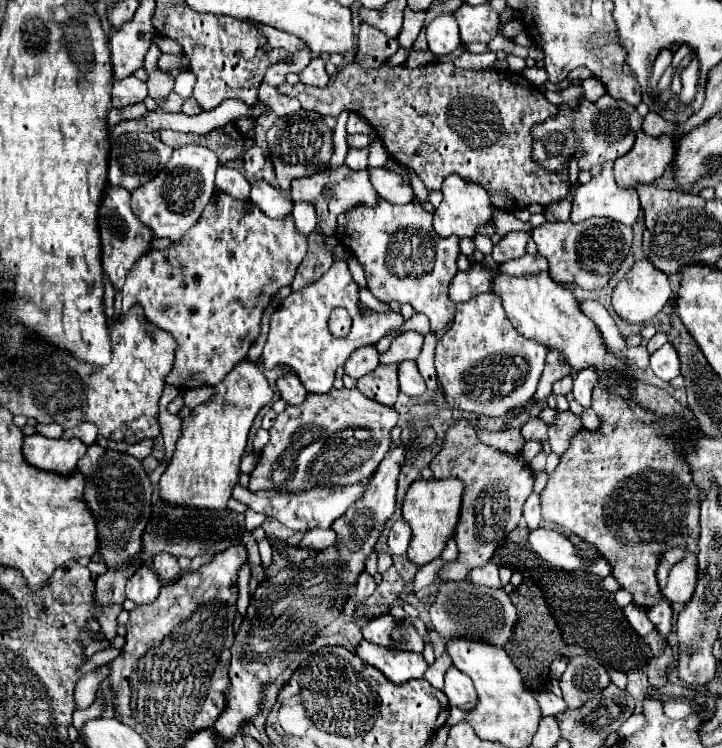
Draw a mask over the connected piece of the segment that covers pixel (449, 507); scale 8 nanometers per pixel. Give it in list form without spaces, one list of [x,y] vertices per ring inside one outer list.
[[[455,477],[449,479],[417,479],[411,483],[411,487],[405,493],[403,499],[403,519],[409,523],[413,537],[407,549],[407,559],[415,563],[417,567],[423,567],[425,563],[437,559],[449,541],[453,537],[457,519],[459,519],[459,509],[461,509],[461,497],[463,497],[463,483]]]

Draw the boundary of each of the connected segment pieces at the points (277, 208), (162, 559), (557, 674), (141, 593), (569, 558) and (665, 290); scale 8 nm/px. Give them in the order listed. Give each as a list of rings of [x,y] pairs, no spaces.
[[[259,181],[251,187],[251,201],[271,219],[285,219],[293,209],[293,201],[265,181]]]
[[[155,555],[153,559],[155,571],[165,579],[165,581],[173,581],[179,575],[179,563],[173,555]]]
[[[565,656],[555,659],[550,666],[550,677],[553,677],[551,679],[559,680],[564,673],[568,662],[569,658]]]
[[[143,565],[127,581],[125,597],[131,599],[135,605],[147,605],[147,603],[151,603],[159,595],[159,589],[161,589],[161,583],[159,583],[157,575]]]
[[[531,529],[529,537],[527,537],[531,549],[543,557],[543,561],[547,561],[551,567],[555,569],[563,569],[563,571],[577,571],[577,569],[589,569],[591,561],[583,561],[577,553],[577,549],[573,547],[573,543],[553,531],[553,529]]]
[[[639,259],[629,269],[629,273],[617,283],[613,291],[613,309],[617,315],[629,323],[647,323],[651,321],[673,297],[673,289],[665,273],[661,273],[649,259]]]

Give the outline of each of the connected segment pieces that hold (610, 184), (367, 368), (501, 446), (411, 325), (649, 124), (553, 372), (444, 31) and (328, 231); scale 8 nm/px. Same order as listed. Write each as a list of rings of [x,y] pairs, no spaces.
[[[605,163],[601,175],[579,185],[573,197],[571,221],[607,217],[623,225],[633,225],[639,215],[639,197],[633,189],[621,189],[613,177],[613,163]]]
[[[361,347],[357,349],[349,361],[345,363],[345,373],[353,379],[361,379],[363,375],[371,373],[379,365],[379,353],[375,347]]]
[[[505,429],[505,431],[479,431],[479,439],[485,445],[491,445],[499,451],[509,451],[509,453],[519,453],[523,449],[525,439],[521,437],[519,429]]]
[[[415,313],[407,323],[397,329],[391,330],[387,336],[394,336],[407,330],[419,331],[419,329],[421,329],[423,335],[427,335],[431,331],[428,318],[422,313]]]
[[[649,113],[645,119],[643,119],[643,131],[651,137],[661,137],[661,135],[667,135],[671,137],[673,131],[675,131],[675,125],[671,125],[669,121],[665,121],[663,117],[659,117],[657,113]]]
[[[549,351],[547,359],[545,359],[543,375],[539,379],[539,387],[537,387],[537,393],[535,393],[535,401],[547,399],[551,395],[553,383],[557,379],[563,379],[565,375],[571,375],[571,367],[567,367],[567,363],[563,363],[563,359],[557,351]]]
[[[439,15],[425,31],[427,45],[435,55],[447,55],[461,45],[459,29],[453,15]]]
[[[343,165],[343,167],[335,169],[335,171],[327,169],[325,173],[295,179],[295,183],[291,183],[291,199],[295,203],[299,203],[299,201],[311,203],[315,207],[315,211],[317,211],[319,229],[325,235],[333,235],[335,229],[337,229],[337,215],[341,215],[343,211],[349,211],[355,205],[373,207],[379,197],[375,193],[375,189],[371,187],[367,171],[351,171],[347,165]]]

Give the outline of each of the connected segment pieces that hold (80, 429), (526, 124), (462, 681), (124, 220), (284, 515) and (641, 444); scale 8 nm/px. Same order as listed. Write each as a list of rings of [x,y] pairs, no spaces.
[[[81,423],[81,425],[77,425],[77,427],[73,427],[73,429],[67,429],[67,431],[63,433],[63,439],[71,439],[71,437],[77,437],[77,439],[81,439],[85,445],[91,445],[91,443],[95,443],[95,439],[97,439],[97,427],[91,425],[91,423]]]
[[[353,59],[337,73],[335,81],[323,89],[307,87],[303,83],[283,83],[279,85],[279,93],[299,99],[303,109],[317,111],[321,115],[337,117],[345,109],[363,115],[381,137],[389,155],[397,163],[413,167],[429,189],[439,189],[447,175],[457,173],[465,181],[481,185],[491,195],[491,205],[501,211],[519,211],[531,203],[545,207],[569,193],[567,169],[549,173],[531,159],[531,127],[543,123],[547,117],[553,117],[557,107],[515,71],[457,69],[453,63],[427,63],[411,69],[403,63],[391,67],[389,61],[383,61],[375,69],[363,69],[359,61]]]
[[[457,667],[447,669],[443,693],[447,695],[449,703],[459,709],[469,709],[469,707],[475,707],[477,703],[477,695],[471,679],[465,673],[461,673]]]
[[[109,187],[105,191],[101,209],[99,209],[99,229],[101,229],[101,245],[103,245],[103,269],[115,289],[119,293],[123,289],[125,277],[131,271],[131,267],[151,251],[151,241],[155,235],[151,235],[151,229],[133,215],[131,211],[131,193],[123,187]]]
[[[363,479],[359,483],[353,483],[351,487],[315,487],[309,491],[295,491],[295,493],[287,493],[287,491],[251,493],[249,489],[237,485],[233,489],[233,497],[243,501],[245,505],[249,505],[249,509],[253,509],[253,511],[281,521],[283,525],[287,525],[293,531],[307,531],[307,529],[317,529],[317,527],[329,529],[333,525],[333,521],[339,519],[347,511],[347,507],[351,507],[351,503],[361,499],[363,491],[367,489],[367,483],[369,483],[369,479]]]
[[[599,381],[593,391],[593,409],[601,419],[601,427],[597,431],[581,429],[573,437],[571,447],[561,455],[557,469],[549,475],[547,487],[541,491],[541,515],[545,521],[557,523],[595,545],[611,565],[611,575],[631,593],[633,603],[649,609],[664,598],[655,577],[663,551],[673,547],[697,551],[699,487],[691,479],[689,465],[679,457],[679,451],[683,449],[681,437],[669,437],[665,433],[657,435],[649,425],[637,421],[629,405],[623,399],[609,395],[603,385],[605,383]]]

